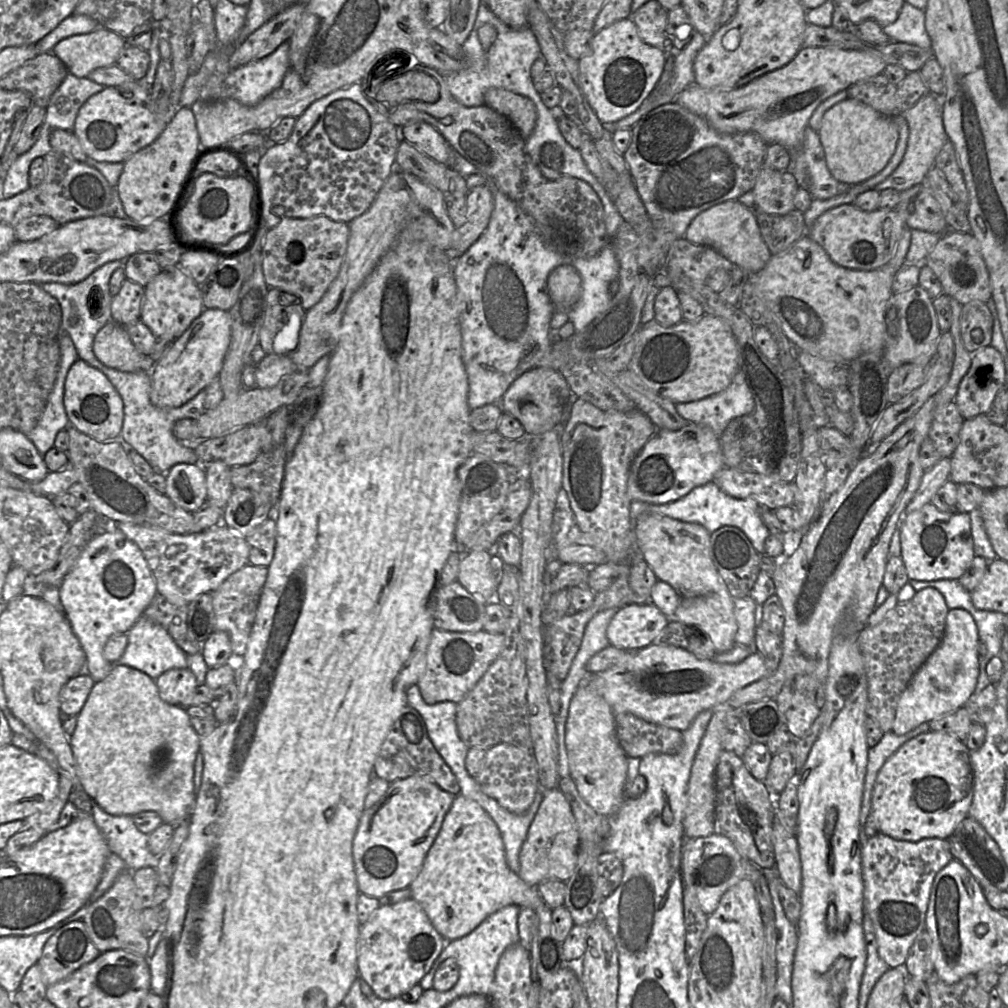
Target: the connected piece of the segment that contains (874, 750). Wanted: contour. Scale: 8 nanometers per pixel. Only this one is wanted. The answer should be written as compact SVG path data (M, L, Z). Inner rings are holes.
M923 723L904 735L896 735L892 731L889 731L883 734L878 744L869 748L859 816L859 842L862 847L869 839L864 831L864 825L868 816L872 813L872 792L878 772L888 758L890 758L904 743L929 731L932 731L929 723Z

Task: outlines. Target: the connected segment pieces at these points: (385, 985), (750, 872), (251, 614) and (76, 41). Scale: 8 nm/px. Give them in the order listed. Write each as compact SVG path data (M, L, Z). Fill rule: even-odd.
M414 898L396 904L380 904L368 920L360 925L357 940L359 977L371 987L378 1000L401 997L404 992L419 984L445 944L446 940Z
M713 833L707 837L686 839L682 846L681 876L684 886L696 895L703 911L710 915L718 907L724 893L741 880L748 879L753 884L763 874L763 870L742 857L733 843L725 836Z
M247 564L232 573L211 593L214 610L214 631L224 631L228 634L234 657L244 657L267 575L268 569L266 567Z
M99 27L87 33L61 40L52 53L78 78L86 78L93 70L115 65L127 40L119 34Z

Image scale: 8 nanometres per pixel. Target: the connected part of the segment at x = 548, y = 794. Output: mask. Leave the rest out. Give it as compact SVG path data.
M559 788L546 790L520 851L518 876L534 887L549 879L566 882L577 865L579 843L577 822L568 800Z

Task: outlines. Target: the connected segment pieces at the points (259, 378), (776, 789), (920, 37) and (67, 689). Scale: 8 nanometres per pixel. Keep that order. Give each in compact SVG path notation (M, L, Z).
M267 354L255 366L255 386L260 388L273 387L283 376L296 370L298 367L289 354Z
M791 739L781 750L772 755L767 776L763 781L772 794L780 794L788 781L795 778L797 770L794 751L795 740Z
M907 2L903 4L897 20L883 26L883 31L892 41L931 49L931 39L925 28L924 11Z
M88 674L71 678L60 692L60 710L70 717L77 717L94 684L94 680Z

